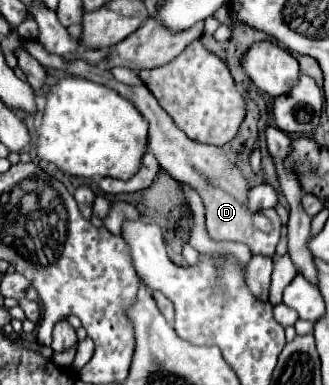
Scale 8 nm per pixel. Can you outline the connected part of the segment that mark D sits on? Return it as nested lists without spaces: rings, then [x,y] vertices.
[[[28,40],[26,42],[28,52],[46,68],[58,68],[58,70],[66,70],[74,76],[86,78],[86,80],[94,80],[100,84],[106,84],[110,88],[114,88],[116,92],[120,92],[122,96],[130,98],[136,108],[142,112],[142,116],[148,120],[150,124],[150,142],[148,142],[148,150],[156,156],[156,160],[160,162],[162,170],[166,170],[174,180],[178,182],[188,182],[192,184],[203,200],[206,208],[206,226],[208,232],[214,240],[234,240],[234,242],[244,242],[252,248],[254,254],[264,254],[264,256],[272,256],[276,250],[276,244],[280,240],[280,230],[282,230],[282,222],[276,214],[274,208],[268,210],[260,210],[260,212],[252,212],[248,210],[248,190],[250,184],[239,172],[239,169],[228,162],[228,156],[224,154],[222,148],[212,146],[212,144],[202,144],[196,140],[190,140],[174,122],[172,118],[160,108],[160,104],[156,102],[156,98],[150,94],[150,90],[142,84],[142,86],[128,86],[118,82],[110,70],[104,70],[104,66],[92,66],[84,60],[74,60],[74,62],[66,62],[60,56],[48,54],[36,40]]]

